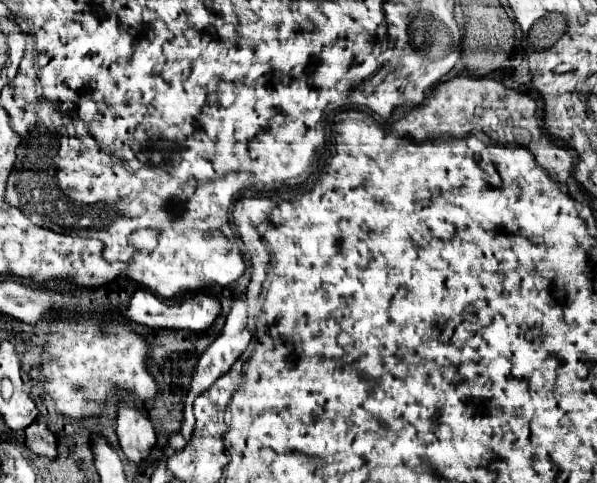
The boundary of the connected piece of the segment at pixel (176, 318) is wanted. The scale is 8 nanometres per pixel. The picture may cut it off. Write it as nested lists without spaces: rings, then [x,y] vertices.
[[[139,289],[133,295],[133,301],[129,303],[129,307],[123,311],[123,315],[129,321],[153,327],[153,329],[191,329],[191,331],[205,331],[207,327],[211,327],[211,323],[217,319],[217,315],[221,313],[221,303],[219,299],[211,297],[211,295],[191,295],[187,299],[181,301],[181,305],[165,305],[161,299],[157,299],[151,291]]]

